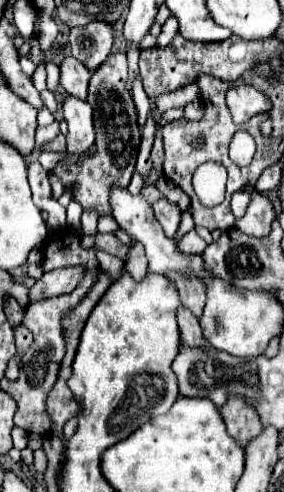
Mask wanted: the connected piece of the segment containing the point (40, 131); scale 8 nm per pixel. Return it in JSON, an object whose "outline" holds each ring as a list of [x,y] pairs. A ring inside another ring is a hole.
{"outline":[[[58,122],[50,126],[38,126],[35,133],[35,148],[39,149],[42,145],[48,144],[50,140],[54,140],[56,134],[58,134]]]}

